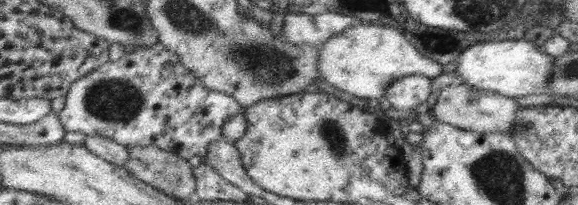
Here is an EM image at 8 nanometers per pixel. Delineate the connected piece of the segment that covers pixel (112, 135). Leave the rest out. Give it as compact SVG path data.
M163 43L151 45L151 49L135 49L117 61L107 62L71 84L65 98L64 108L58 115L66 131L78 131L86 136L102 135L127 147L157 145L195 162L205 160L209 145L224 138L223 128L227 120L243 109L234 97L203 86L179 61L179 55L167 50Z

